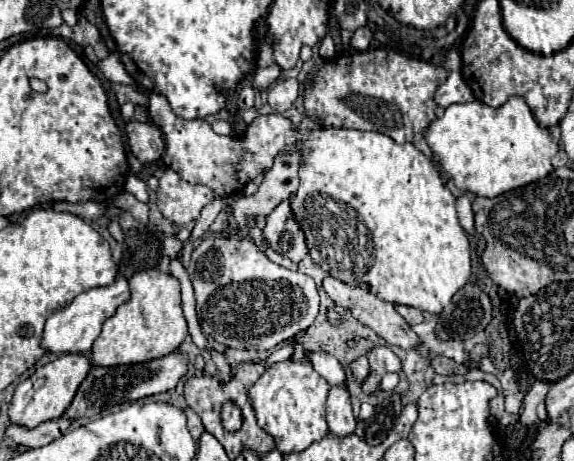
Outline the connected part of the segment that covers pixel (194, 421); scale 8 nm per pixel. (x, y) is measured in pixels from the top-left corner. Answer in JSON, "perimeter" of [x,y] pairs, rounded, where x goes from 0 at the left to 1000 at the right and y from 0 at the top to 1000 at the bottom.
{"perimeter":[[[324,885],[321,898],[324,898],[324,907],[328,907],[328,933],[331,933],[334,950],[345,954],[348,941],[355,937],[355,924],[352,924],[352,915],[348,915],[348,902],[341,902],[341,894],[334,894],[334,885]]]}

